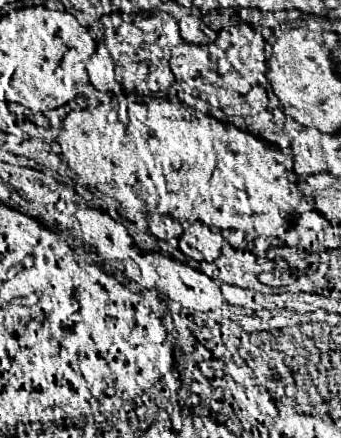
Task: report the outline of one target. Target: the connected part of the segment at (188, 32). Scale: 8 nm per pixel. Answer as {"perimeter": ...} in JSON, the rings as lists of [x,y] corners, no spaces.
{"perimeter":[[[183,17],[179,21],[179,29],[181,29],[183,41],[189,41],[189,43],[205,45],[217,37],[217,33],[211,31],[207,25],[203,25],[197,17]]]}

